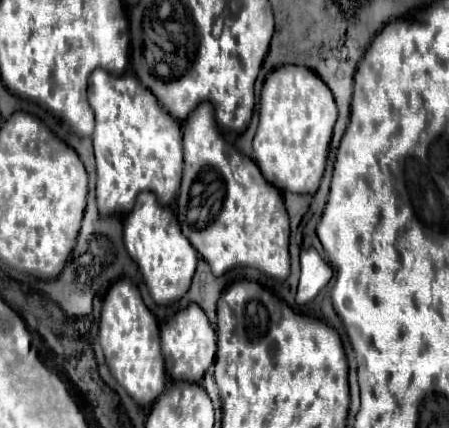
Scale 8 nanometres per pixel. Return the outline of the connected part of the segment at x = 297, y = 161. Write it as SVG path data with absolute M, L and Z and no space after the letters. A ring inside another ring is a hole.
M281 66L273 70L259 98L259 126L253 138L253 158L267 182L297 194L315 194L325 172L327 150L337 120L331 90L309 68Z

